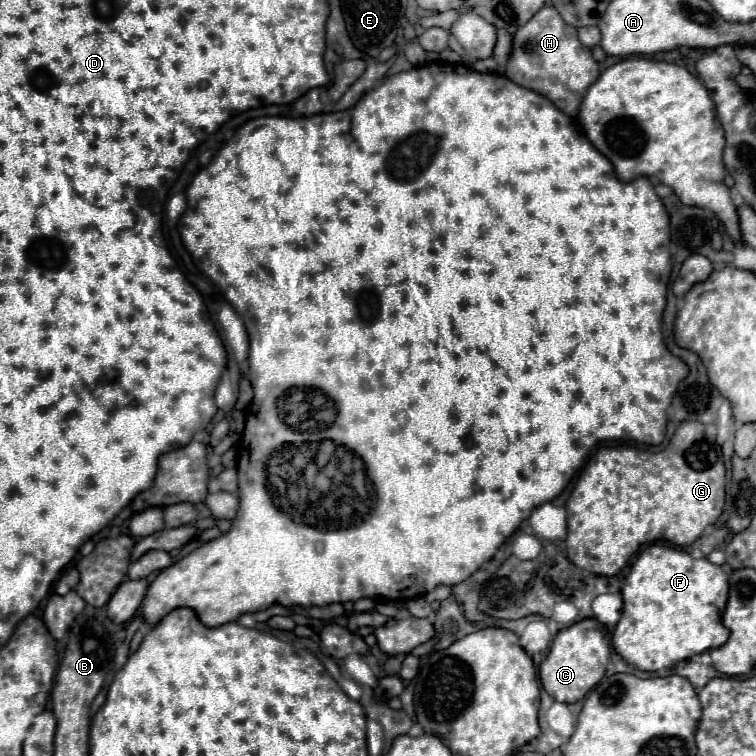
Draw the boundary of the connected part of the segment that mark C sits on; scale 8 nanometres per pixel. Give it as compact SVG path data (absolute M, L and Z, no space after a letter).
M595 618L579 620L573 626L567 626L557 632L547 658L539 666L541 684L545 692L553 696L557 702L577 702L605 676L609 656L609 636L601 622L597 622Z

